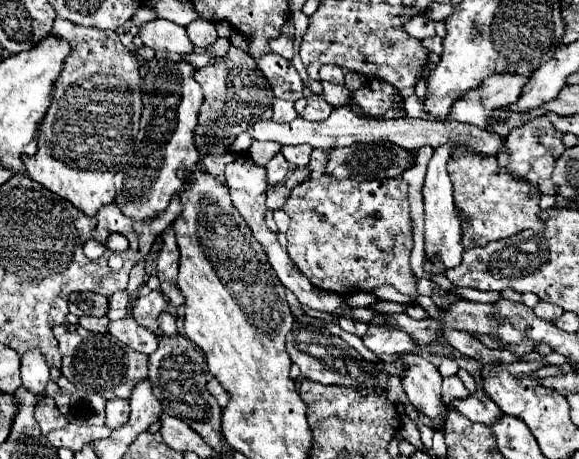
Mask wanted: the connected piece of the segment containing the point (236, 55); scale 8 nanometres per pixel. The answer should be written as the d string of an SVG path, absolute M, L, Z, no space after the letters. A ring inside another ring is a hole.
M233 45L225 57L217 57L207 67L197 69L195 81L201 85L205 93L205 101L199 113L199 123L195 127L195 143L201 155L227 153L229 151L227 147L235 141L235 137L241 131L245 131L251 123L257 123L261 119L271 119L273 115L271 107L275 95L265 75L259 71L253 57L249 57L245 51Z

